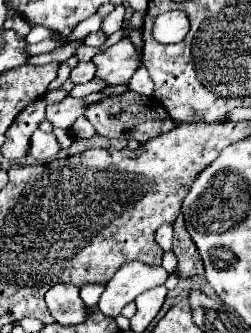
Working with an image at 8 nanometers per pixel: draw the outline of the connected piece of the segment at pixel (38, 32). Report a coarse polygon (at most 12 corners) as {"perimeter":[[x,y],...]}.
{"perimeter":[[30,25],[28,41],[40,43],[52,35],[46,27]]}

